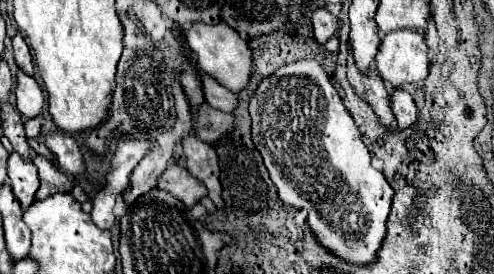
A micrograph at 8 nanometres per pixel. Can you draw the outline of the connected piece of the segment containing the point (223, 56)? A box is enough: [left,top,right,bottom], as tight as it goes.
[184,22,252,92]

